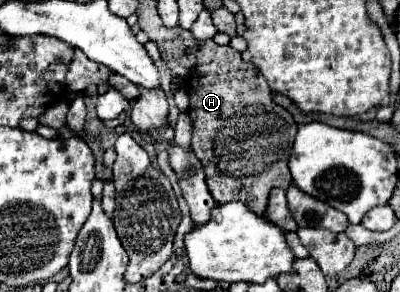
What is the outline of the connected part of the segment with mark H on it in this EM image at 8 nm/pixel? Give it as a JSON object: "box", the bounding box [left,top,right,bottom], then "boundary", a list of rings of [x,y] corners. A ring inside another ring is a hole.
{"box":[188,40,296,216],"boundary":[[[214,40],[198,42],[196,68],[188,76],[192,118],[192,150],[204,162],[206,184],[218,204],[234,200],[244,202],[254,214],[266,216],[268,194],[272,188],[292,184],[288,158],[296,136],[296,122],[288,110],[272,100],[266,78],[240,58],[230,46],[218,46]],[[242,130],[270,130],[242,140]]]}

